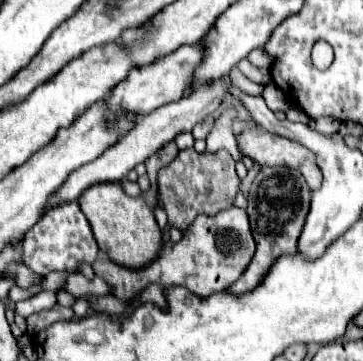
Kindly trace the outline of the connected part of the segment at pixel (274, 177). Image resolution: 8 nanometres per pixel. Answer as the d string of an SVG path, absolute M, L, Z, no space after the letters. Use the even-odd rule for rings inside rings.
M261 167L247 197L247 215L251 221L251 231L257 243L257 251L245 273L227 291L235 295L251 291L251 287L257 287L261 283L261 279L267 275L267 271L271 269L271 265L279 255L297 251L297 241L305 225L305 217L309 213L309 203L311 203L311 193L301 173L285 167Z

